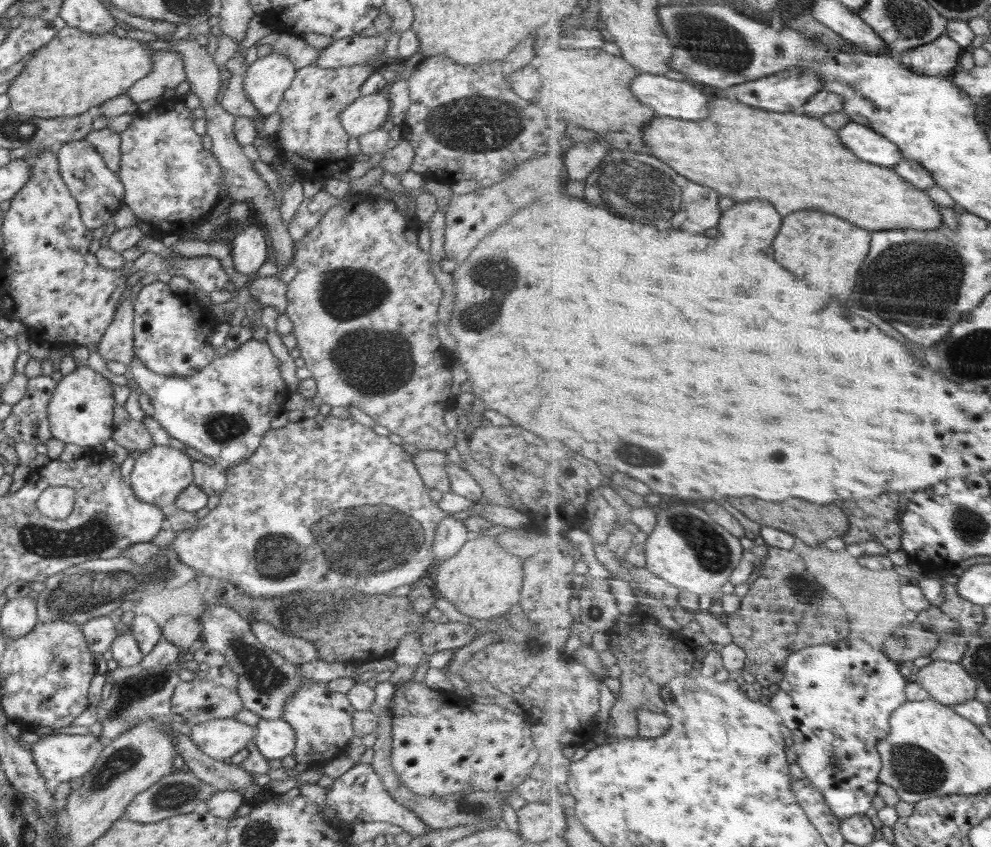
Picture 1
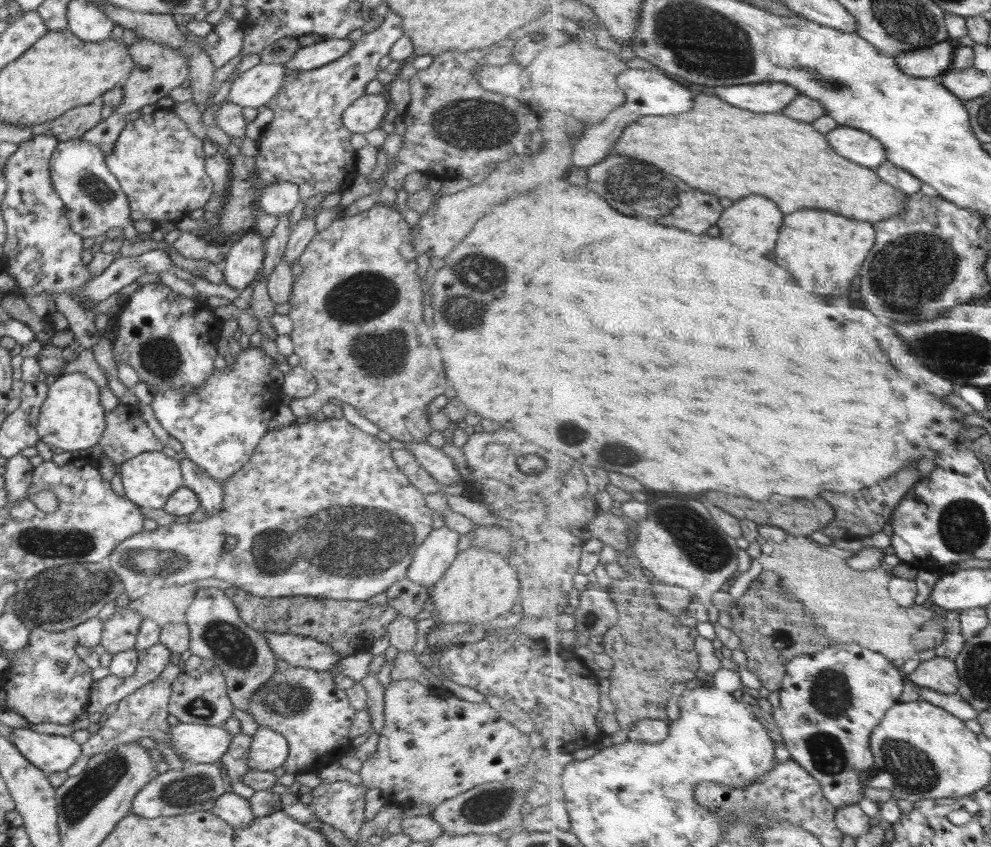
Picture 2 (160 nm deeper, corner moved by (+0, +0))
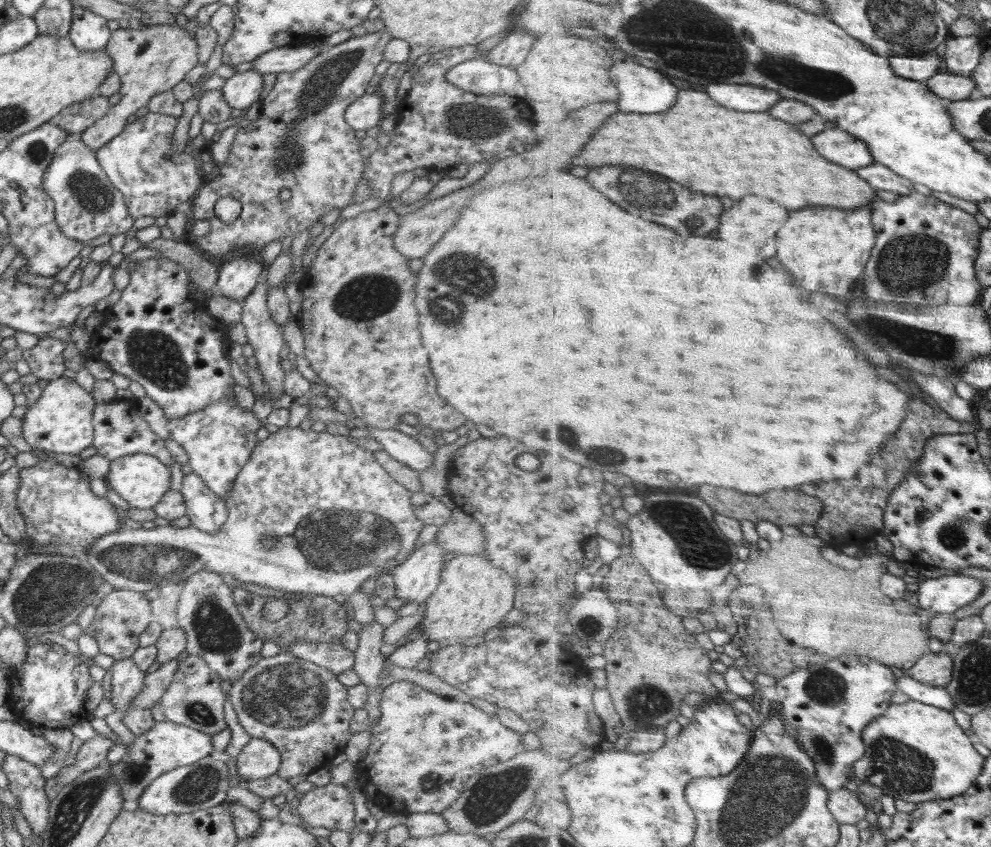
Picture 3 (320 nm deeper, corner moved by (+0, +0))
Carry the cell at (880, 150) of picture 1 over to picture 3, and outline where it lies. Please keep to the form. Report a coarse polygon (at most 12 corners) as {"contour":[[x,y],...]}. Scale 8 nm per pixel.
{"contour":[[848,130],[813,136],[826,158],[861,169],[876,162],[869,143]]}

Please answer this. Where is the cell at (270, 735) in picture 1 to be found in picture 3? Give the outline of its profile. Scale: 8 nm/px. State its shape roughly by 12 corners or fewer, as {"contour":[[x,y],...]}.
{"contour":[[251,738],[236,767],[248,782],[277,775],[281,754],[270,742]]}

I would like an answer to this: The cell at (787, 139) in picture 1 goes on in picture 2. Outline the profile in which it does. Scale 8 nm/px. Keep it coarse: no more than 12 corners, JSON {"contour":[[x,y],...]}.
{"contour":[[696,96],[612,154],[786,214],[877,223],[910,194],[783,112]]}

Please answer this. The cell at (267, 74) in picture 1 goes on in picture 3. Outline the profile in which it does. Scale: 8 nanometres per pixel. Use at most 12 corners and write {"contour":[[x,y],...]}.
{"contour":[[254,69],[235,73],[221,89],[232,108],[258,102],[263,75]]}

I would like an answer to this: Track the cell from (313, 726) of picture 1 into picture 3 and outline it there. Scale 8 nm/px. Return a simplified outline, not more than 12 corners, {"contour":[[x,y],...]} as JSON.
{"contour":[[285,649],[228,699],[286,781],[331,764],[355,708],[331,670]]}

